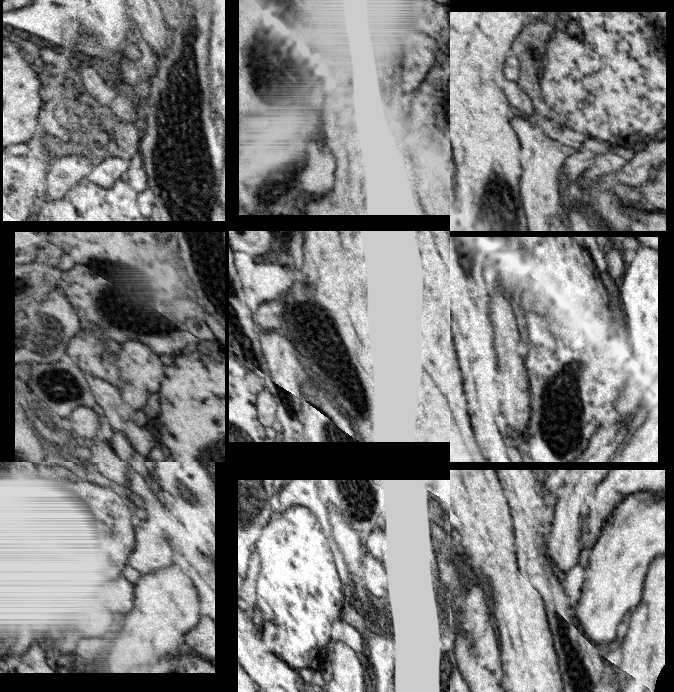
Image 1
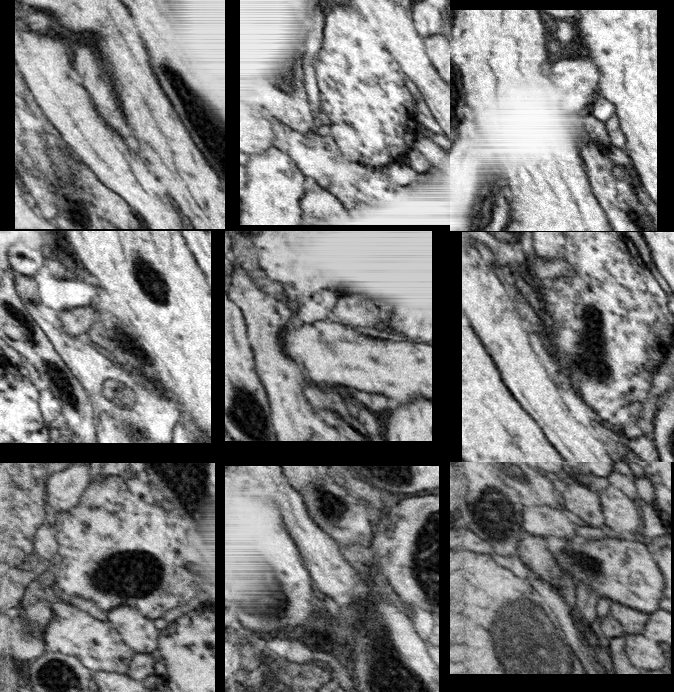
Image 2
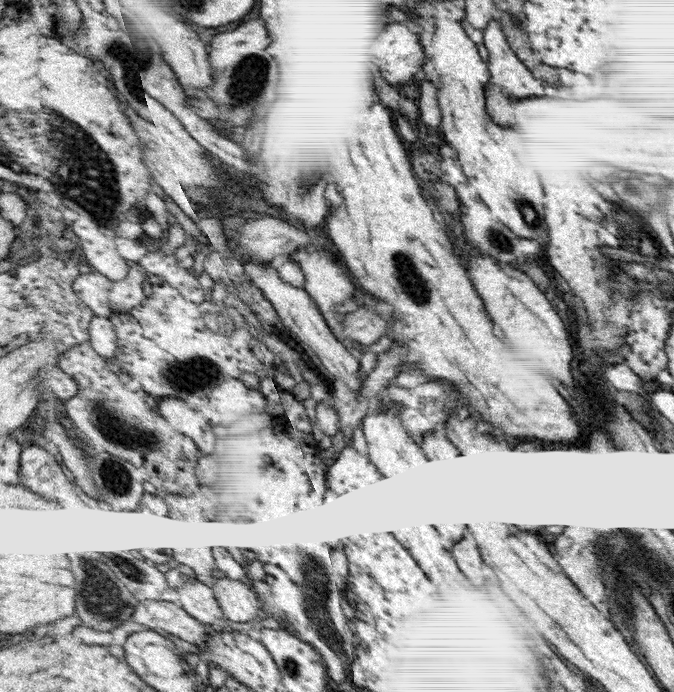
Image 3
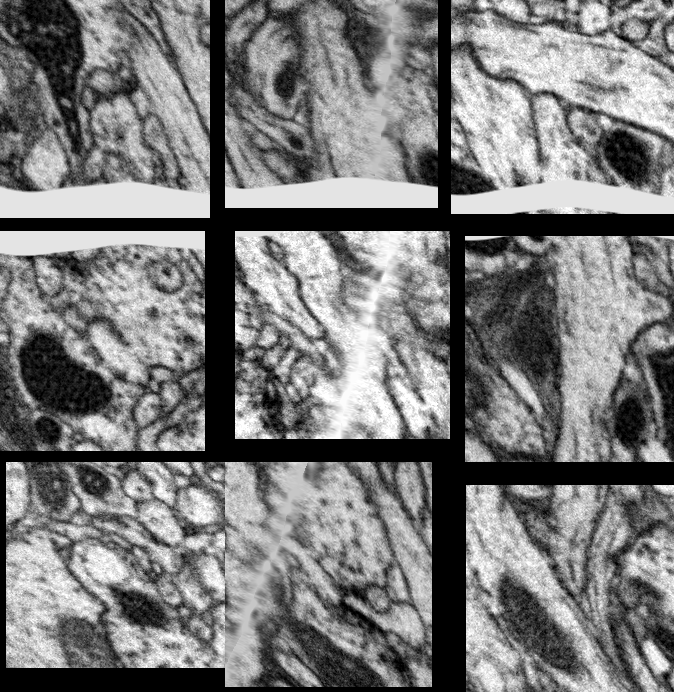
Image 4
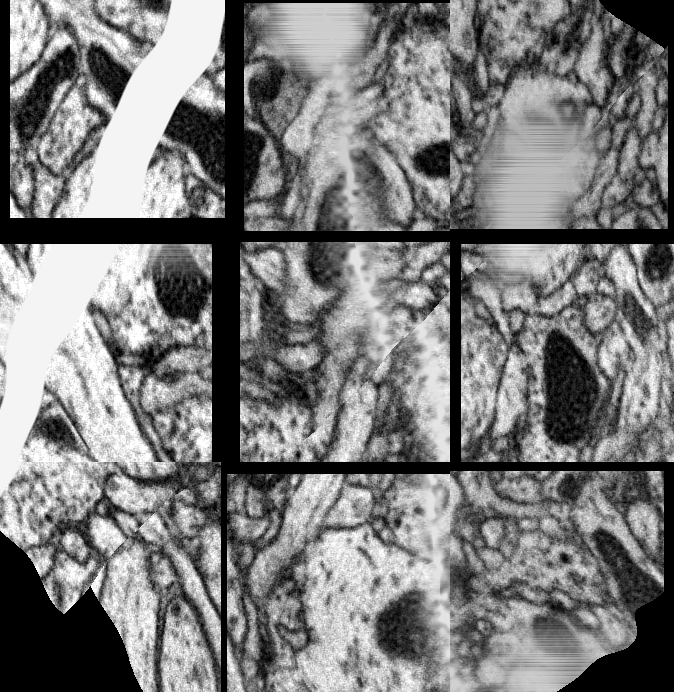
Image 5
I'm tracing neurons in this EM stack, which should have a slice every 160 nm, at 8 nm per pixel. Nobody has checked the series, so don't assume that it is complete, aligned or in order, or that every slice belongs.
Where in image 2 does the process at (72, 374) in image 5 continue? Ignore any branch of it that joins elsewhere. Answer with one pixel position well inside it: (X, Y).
(334, 354)

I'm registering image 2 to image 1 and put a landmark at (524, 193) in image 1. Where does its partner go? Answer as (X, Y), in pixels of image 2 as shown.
(249, 361)

